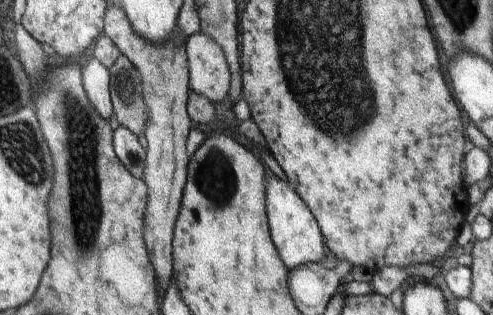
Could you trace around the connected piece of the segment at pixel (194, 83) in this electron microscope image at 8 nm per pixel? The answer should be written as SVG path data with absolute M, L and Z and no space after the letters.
M203 32L193 34L185 42L189 64L189 88L191 92L215 102L229 96L231 72L225 62L223 50Z

